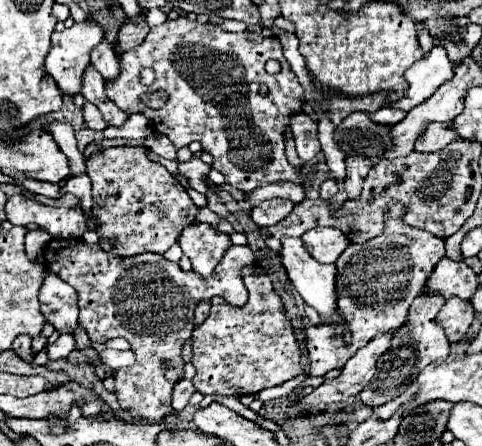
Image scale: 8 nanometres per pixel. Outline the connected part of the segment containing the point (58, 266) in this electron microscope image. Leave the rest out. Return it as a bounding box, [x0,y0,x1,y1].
[46,240,254,422]

